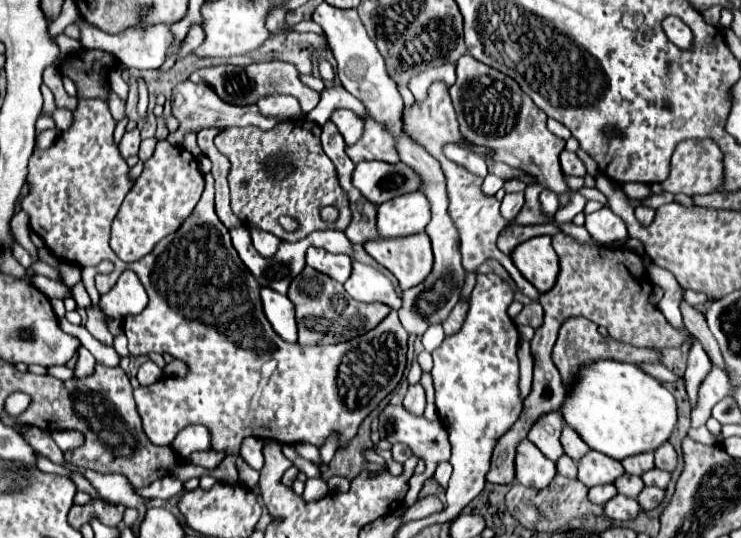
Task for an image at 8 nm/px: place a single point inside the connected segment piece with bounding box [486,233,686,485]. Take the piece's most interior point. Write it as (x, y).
(610, 287)

